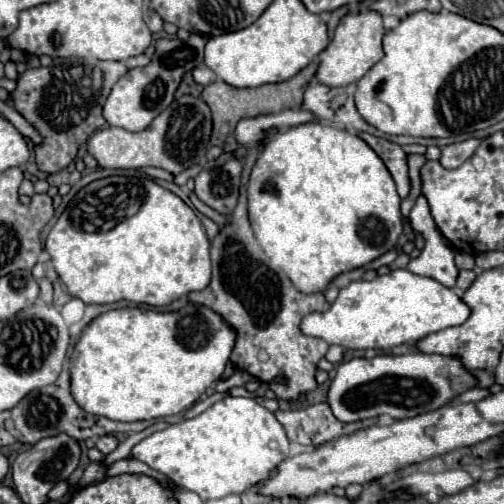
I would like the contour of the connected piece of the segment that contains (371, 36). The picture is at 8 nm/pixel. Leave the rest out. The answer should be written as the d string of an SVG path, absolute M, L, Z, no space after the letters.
M376 11L344 15L336 27L334 39L320 53L320 67L316 73L320 83L332 85L332 87L356 83L372 65L376 65L384 57L384 51L382 51L384 33L386 29L382 25L382 15Z

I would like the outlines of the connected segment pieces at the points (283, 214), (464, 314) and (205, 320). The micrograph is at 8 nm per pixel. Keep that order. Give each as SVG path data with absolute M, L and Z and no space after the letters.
M312 121L312 123L304 123L292 129L286 129L282 133L278 133L276 137L272 137L266 147L262 149L256 165L252 167L250 173L250 181L248 181L248 217L250 217L250 225L252 235L258 243L258 247L262 249L262 253L256 253L260 259L268 261L268 265L272 267L272 271L282 271L286 273L286 277L290 277L290 281L296 285L296 289L300 289L302 293L322 293L326 291L326 287L330 285L330 281L334 277L338 277L340 273L346 273L350 269L358 269L368 265L370 261L378 259L380 255L384 255L386 251L390 251L396 241L398 235L402 233L402 215L400 215L400 197L396 193L396 185L392 183L392 175L388 173L386 165L382 163L382 159L368 147L366 141L362 141L360 137L344 131L344 129L336 129L336 127L320 127L322 123Z
M394 269L374 281L354 281L344 287L326 313L310 313L300 329L344 349L388 351L402 343L416 343L430 333L462 325L470 317L470 307L450 287L430 277L420 277L408 269Z
M186 305L180 311L142 311L134 309L112 309L98 315L78 339L72 359L72 397L78 405L84 405L88 413L108 417L112 421L140 421L140 419L160 419L168 415L178 415L192 407L200 395L214 385L230 359L236 343L234 329L212 309Z

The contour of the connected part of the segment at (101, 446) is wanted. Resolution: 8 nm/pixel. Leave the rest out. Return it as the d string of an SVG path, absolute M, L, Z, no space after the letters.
M104 435L104 437L100 437L98 439L98 443L96 443L96 449L100 451L100 453L110 453L110 451L114 451L118 447L118 439L114 437L114 435Z

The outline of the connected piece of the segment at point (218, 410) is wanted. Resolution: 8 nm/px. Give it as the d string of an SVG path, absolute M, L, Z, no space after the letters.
M224 397L194 419L170 425L142 439L132 457L170 477L178 487L198 493L204 501L244 493L264 481L288 457L288 437L274 413L246 397Z

